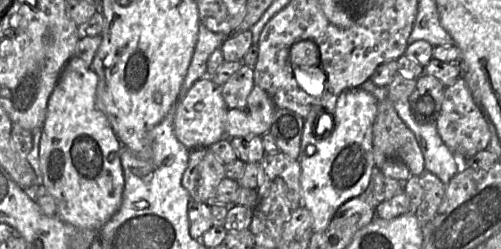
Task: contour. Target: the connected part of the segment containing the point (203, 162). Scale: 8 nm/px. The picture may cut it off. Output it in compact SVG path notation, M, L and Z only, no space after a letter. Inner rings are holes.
M210 148L190 150L181 183L191 199L207 203L225 176L225 165Z

